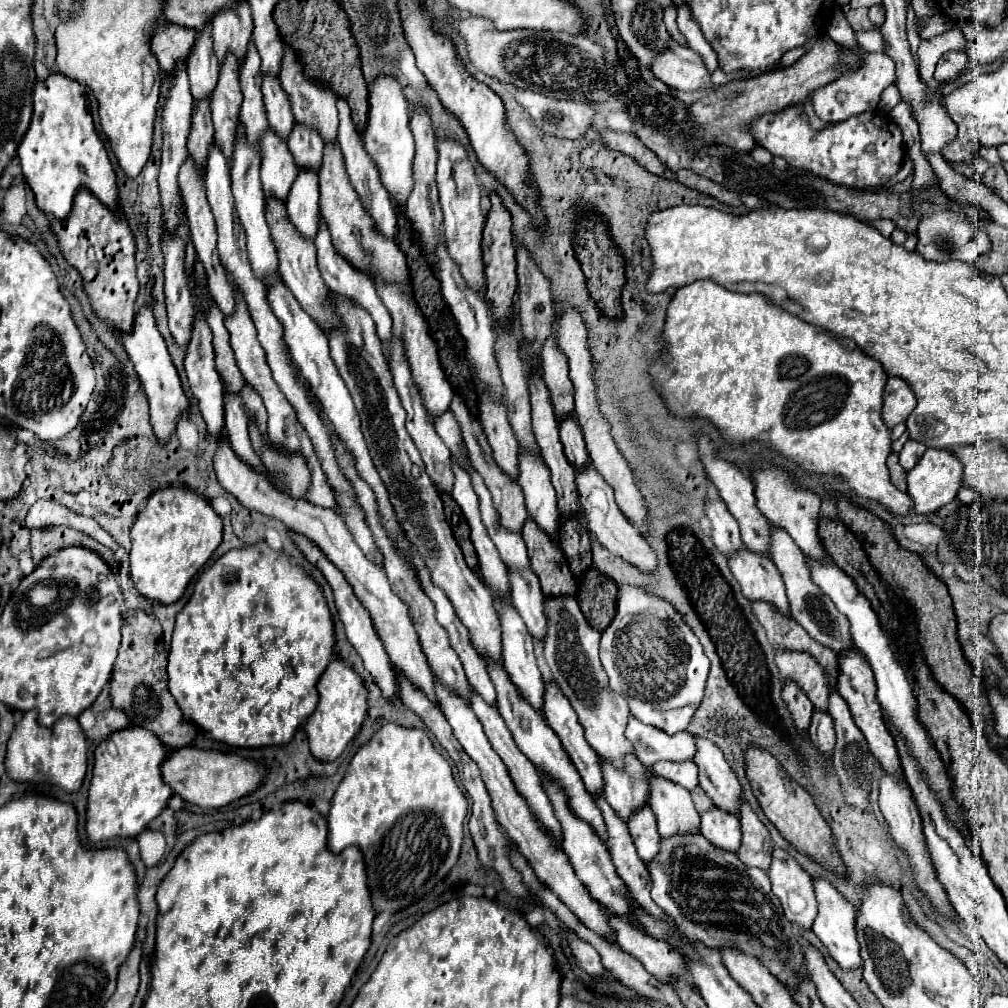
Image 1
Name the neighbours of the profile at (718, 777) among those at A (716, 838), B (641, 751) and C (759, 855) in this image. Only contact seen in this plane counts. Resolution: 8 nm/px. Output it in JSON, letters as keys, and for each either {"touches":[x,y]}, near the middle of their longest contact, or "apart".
{"A":{"touches":[724,810]},"B":{"touches":[694,746]},"C":{"touches":[736,807]}}

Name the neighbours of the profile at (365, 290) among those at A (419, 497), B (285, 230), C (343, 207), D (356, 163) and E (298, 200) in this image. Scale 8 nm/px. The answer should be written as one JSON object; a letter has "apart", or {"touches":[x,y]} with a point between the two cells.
{"A":{"touches":[362,308]},"B":{"touches":[317,266]},"C":{"touches":[339,252]},"D":"apart","E":{"touches":[316,228]}}

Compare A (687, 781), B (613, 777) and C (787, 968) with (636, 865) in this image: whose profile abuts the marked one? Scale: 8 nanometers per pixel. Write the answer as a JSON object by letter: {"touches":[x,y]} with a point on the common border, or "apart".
{"A":"apart","B":{"touches":[612,808]},"C":{"touches":[649,891]}}

